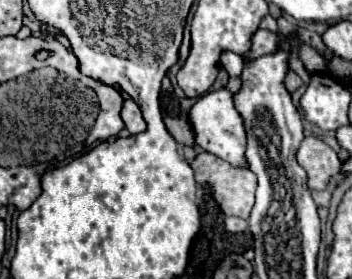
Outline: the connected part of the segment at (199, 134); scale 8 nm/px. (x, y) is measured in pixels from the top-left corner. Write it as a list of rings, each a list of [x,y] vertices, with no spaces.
[[[216,90],[198,98],[198,102],[190,110],[190,124],[196,134],[196,144],[202,150],[230,162],[234,168],[248,168],[248,162],[244,156],[246,152],[244,120],[234,106],[234,94],[230,90]]]

